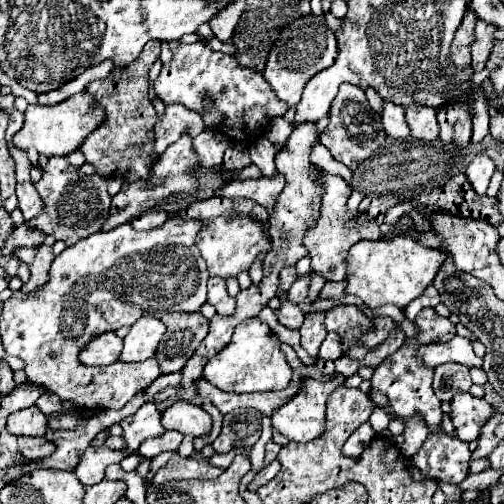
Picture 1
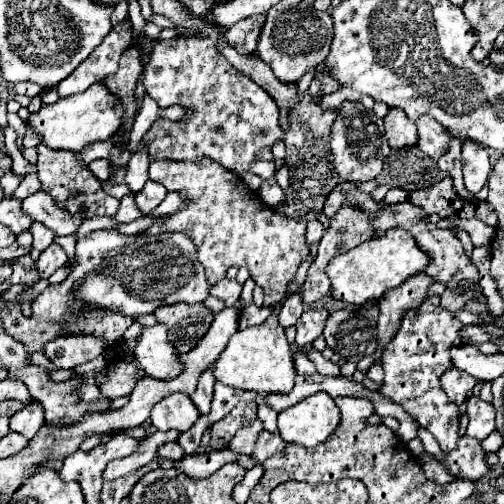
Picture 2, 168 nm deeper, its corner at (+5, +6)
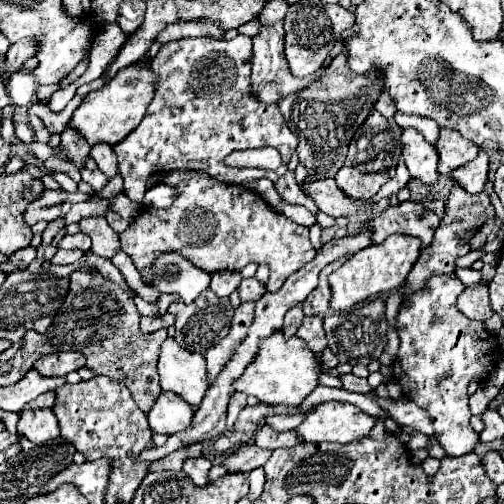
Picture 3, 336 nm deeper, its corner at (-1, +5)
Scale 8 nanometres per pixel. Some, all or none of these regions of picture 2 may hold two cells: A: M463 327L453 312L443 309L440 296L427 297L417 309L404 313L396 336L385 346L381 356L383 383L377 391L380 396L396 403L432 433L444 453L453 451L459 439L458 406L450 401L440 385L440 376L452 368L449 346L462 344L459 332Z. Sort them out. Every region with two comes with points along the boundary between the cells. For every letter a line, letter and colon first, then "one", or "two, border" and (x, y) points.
A: one

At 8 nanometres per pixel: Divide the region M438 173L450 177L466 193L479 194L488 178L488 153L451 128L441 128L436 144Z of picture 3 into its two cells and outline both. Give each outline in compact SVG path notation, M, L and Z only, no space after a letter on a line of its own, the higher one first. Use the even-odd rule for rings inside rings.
M441 128L435 148L439 154L438 173L448 177L454 170L474 161L482 151L474 142L451 128Z
M485 150L480 151L474 161L454 170L454 173L450 174L450 179L455 185L466 190L466 193L479 194L483 192L489 172L488 156Z

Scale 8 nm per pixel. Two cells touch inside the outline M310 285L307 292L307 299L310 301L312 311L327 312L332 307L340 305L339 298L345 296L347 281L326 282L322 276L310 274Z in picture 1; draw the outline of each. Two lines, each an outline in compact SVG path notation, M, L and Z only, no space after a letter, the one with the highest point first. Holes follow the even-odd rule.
M310 274L310 285L307 292L307 299L310 303L317 302L321 300L321 291L323 286L325 286L325 280L323 280L322 276Z
M343 280L340 282L325 282L325 286L321 291L321 300L313 302L310 305L312 311L327 312L332 307L340 305L339 298L345 296L345 286L347 281Z

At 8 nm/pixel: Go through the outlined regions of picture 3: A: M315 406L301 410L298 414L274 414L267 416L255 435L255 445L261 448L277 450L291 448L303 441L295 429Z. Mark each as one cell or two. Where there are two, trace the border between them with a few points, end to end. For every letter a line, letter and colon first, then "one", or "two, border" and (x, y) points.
A: two, border (264, 423), (279, 430), (294, 430)

